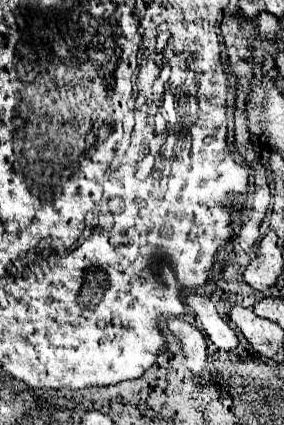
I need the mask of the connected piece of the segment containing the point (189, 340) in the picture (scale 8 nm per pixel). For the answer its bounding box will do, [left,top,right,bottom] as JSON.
[168,320,208,376]

